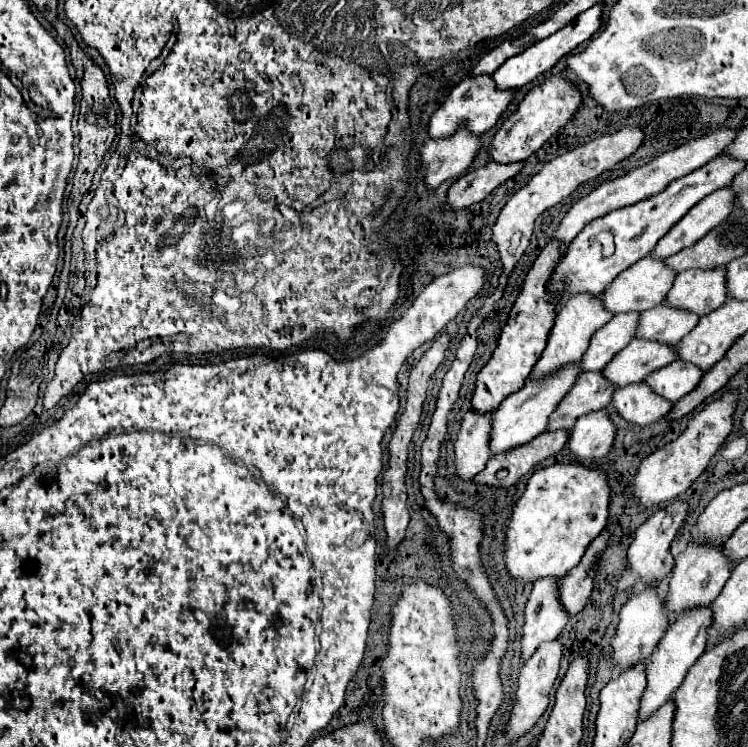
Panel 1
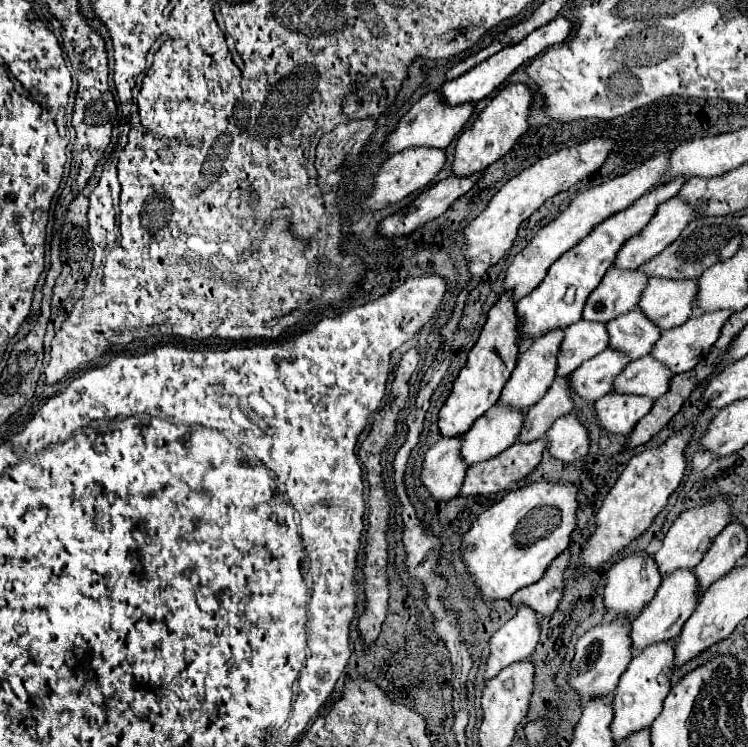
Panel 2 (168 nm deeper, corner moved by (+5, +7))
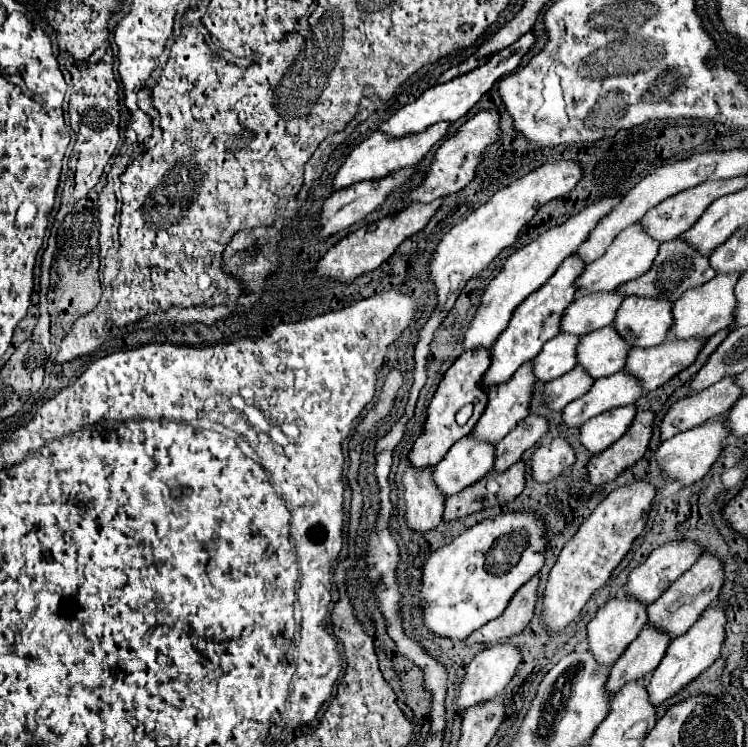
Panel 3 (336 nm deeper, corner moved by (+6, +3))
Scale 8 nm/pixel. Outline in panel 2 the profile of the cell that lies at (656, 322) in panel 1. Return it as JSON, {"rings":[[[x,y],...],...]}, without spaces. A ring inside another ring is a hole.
{"rings":[[[637,309],[619,315],[607,323],[609,347],[621,351],[629,359],[639,359],[651,353],[653,343],[659,339],[659,329]]]}

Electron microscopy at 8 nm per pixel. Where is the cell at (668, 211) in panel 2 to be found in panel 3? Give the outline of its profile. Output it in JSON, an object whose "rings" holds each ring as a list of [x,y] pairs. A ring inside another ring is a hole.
{"rings":[[[638,221],[638,223],[630,225],[630,227],[626,227],[614,239],[614,243],[608,247],[608,251],[600,259],[588,263],[588,267],[584,269],[584,273],[578,279],[578,289],[580,289],[580,293],[582,291],[584,293],[612,291],[612,289],[620,287],[622,283],[632,281],[634,277],[640,277],[644,271],[648,271],[652,261],[654,261],[654,257],[656,257],[656,253],[658,253],[658,241],[654,237],[650,237],[646,233],[646,229],[642,227],[642,223]]]}

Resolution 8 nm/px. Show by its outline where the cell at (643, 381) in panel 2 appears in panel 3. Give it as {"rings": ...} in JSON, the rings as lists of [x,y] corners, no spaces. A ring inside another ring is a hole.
{"rings":[[[618,371],[610,377],[598,379],[588,395],[566,405],[562,411],[564,423],[568,427],[580,427],[588,419],[604,411],[636,403],[642,395],[644,395],[642,383],[638,383],[634,375],[626,375],[626,371]]]}

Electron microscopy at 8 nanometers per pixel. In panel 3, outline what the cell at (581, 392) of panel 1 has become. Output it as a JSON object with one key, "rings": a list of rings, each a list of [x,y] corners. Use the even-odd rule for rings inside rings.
{"rings":[[[528,415],[522,423],[516,425],[502,441],[496,445],[496,465],[494,469],[508,469],[518,459],[522,459],[524,451],[534,447],[548,433],[548,419],[544,415]]]}

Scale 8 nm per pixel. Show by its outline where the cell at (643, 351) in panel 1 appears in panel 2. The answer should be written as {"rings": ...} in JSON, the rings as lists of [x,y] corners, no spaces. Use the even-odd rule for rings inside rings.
{"rings":[[[605,349],[599,355],[581,363],[581,367],[577,367],[567,377],[569,387],[575,395],[587,401],[597,401],[611,391],[613,379],[619,375],[619,371],[623,371],[625,365],[627,357],[623,357],[615,349]]]}

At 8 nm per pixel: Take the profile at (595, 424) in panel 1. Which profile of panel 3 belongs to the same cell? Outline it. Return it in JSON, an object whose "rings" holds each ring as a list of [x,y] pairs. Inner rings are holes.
{"rings":[[[554,437],[542,443],[532,455],[532,477],[536,481],[550,481],[558,477],[570,463],[576,461],[572,445],[564,437]]]}

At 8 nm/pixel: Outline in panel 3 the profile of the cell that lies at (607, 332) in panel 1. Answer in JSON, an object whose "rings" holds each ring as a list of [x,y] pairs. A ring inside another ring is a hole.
{"rings":[[[560,333],[554,339],[546,341],[546,347],[542,347],[538,359],[532,359],[534,363],[534,375],[548,383],[562,373],[572,371],[578,365],[576,359],[576,349],[578,349],[578,335],[570,333]]]}

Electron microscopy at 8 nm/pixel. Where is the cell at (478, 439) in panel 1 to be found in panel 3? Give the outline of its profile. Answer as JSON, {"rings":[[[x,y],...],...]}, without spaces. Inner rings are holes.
{"rings":[[[408,467],[404,477],[406,523],[414,531],[428,531],[442,521],[446,497],[434,483],[434,467]]]}

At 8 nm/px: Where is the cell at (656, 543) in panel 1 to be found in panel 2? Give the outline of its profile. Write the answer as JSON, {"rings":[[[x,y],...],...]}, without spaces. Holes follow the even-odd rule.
{"rings":[[[633,553],[621,559],[617,565],[613,565],[607,571],[607,585],[603,591],[603,605],[607,609],[607,619],[623,617],[627,621],[633,621],[641,613],[641,609],[653,599],[659,585],[661,585],[661,575],[655,569],[653,557],[647,557],[645,553]]]}

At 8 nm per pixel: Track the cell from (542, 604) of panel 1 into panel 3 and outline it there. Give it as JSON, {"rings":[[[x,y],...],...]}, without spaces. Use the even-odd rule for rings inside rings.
{"rings":[[[496,643],[480,651],[468,665],[460,685],[460,709],[464,711],[470,705],[498,697],[514,677],[520,661],[522,653],[512,643]]]}

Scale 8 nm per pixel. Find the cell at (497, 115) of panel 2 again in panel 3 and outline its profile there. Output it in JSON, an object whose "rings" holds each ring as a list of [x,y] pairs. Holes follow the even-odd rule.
{"rings":[[[488,109],[488,111],[478,111],[472,119],[468,119],[456,135],[452,135],[450,139],[446,139],[440,149],[434,155],[434,161],[430,165],[430,171],[424,179],[424,183],[420,187],[414,189],[414,193],[410,193],[410,201],[424,201],[430,203],[434,199],[446,197],[450,193],[462,191],[476,175],[478,165],[482,163],[482,155],[484,151],[494,145],[500,139],[500,113],[496,109]]]}

